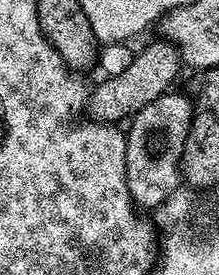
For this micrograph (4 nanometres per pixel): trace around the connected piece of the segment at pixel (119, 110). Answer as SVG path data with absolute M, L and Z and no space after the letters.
M156 40L134 52L131 67L127 67L127 71L105 77L98 85L92 86L87 102L87 113L92 120L98 123L128 122L136 113L143 111L147 103L155 103L155 99L174 88L173 80L177 72L183 69L181 53L170 41Z

